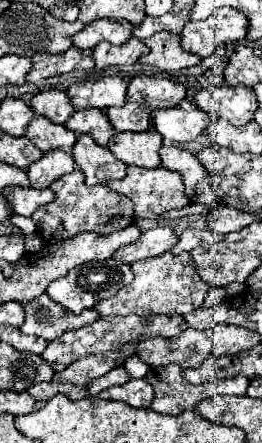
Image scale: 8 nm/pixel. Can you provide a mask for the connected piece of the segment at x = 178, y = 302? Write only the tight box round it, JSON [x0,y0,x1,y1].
[95,254,209,316]

